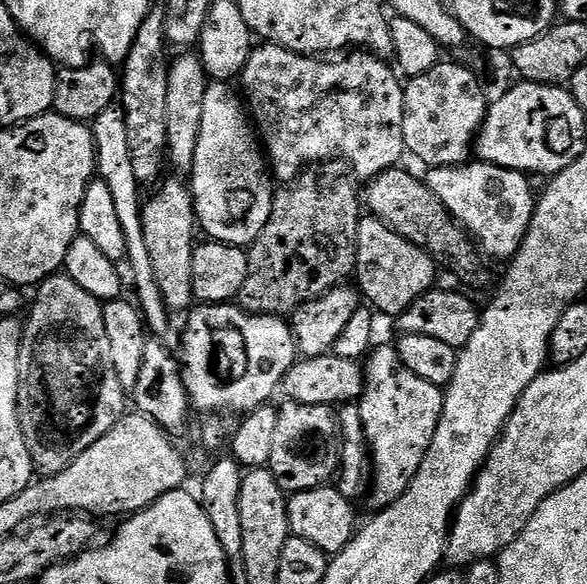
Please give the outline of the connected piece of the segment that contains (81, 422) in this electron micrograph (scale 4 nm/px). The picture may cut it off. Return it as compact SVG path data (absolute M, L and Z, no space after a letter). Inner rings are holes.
M64 273L49 275L36 291L37 300L33 303L29 324L26 322L21 332L17 416L34 468L42 476L47 476L67 469L83 449L91 449L107 429L120 421L127 411L127 389L115 373L111 341L107 338L107 325L103 321L102 300L91 297L87 289L75 285L75 281Z

